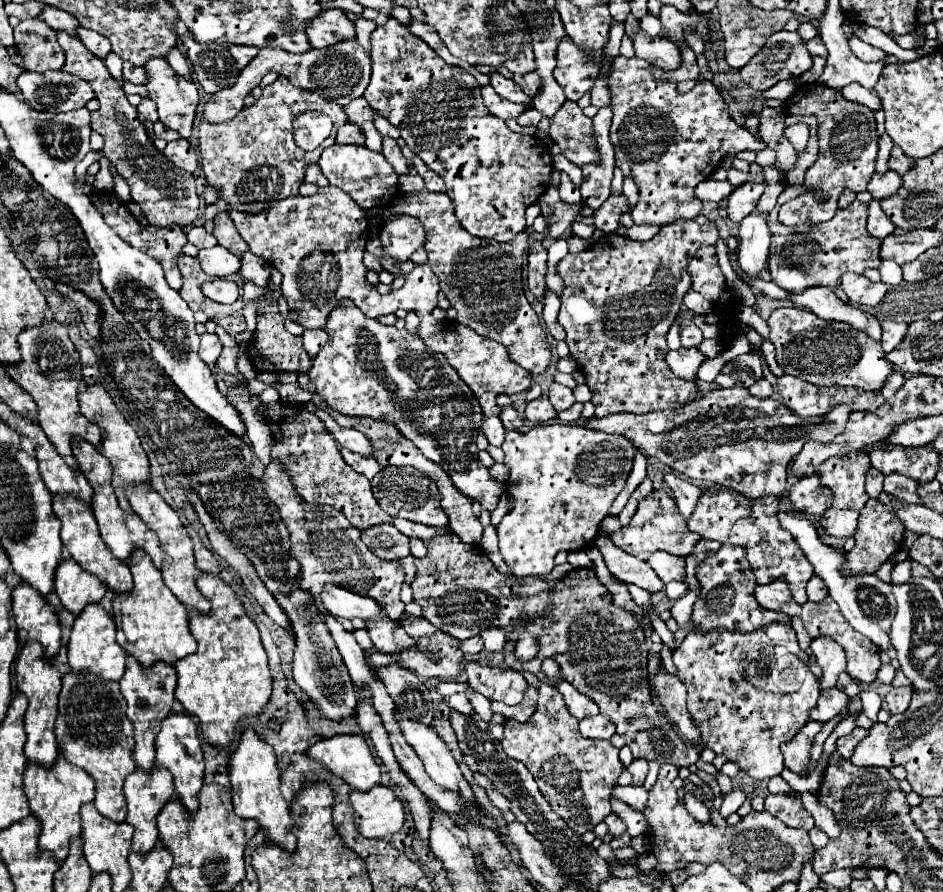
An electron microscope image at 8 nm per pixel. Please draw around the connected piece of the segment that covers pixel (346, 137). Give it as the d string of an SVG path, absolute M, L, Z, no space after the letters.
M342 125L336 133L336 143L340 145L364 145L364 135L360 129L356 129L356 125Z

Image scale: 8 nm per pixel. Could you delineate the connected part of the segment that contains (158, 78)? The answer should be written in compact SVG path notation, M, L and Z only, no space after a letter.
M152 59L148 61L148 65L144 67L148 69L148 97L158 105L158 115L160 115L160 121L168 127L168 129L174 129L180 133L180 137L188 139L192 135L192 123L194 123L194 117L196 117L196 105L198 105L198 89L196 89L196 83L192 81L186 81L184 77L178 77L176 71L164 61L164 59Z

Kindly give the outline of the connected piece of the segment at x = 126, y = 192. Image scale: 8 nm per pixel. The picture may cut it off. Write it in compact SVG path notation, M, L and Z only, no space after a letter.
M116 172L113 176L114 187L112 193L122 202L128 202L130 198L130 189L124 178Z

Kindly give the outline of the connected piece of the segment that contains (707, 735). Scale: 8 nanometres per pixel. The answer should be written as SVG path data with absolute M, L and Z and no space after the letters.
M772 623L772 625L764 625L756 631L750 631L750 633L732 633L732 631L726 631L726 629L712 629L712 631L702 631L698 627L694 627L686 639L682 641L682 645L674 651L674 665L678 667L678 677L680 681L686 685L688 689L688 711L690 715L694 717L694 723L700 727L702 731L702 741L704 741L704 747L712 749L714 753L718 755L726 755L728 761L734 761L740 765L742 771L746 771L750 777L754 779L770 779L774 775L780 775L784 771L784 757L782 757L782 751L780 751L780 745L784 741L790 741L806 723L808 723L808 711L816 705L818 697L820 697L820 683L818 679L812 675L810 667L808 667L808 653L802 651L798 647L798 641L796 641L796 633L792 629L790 623Z

